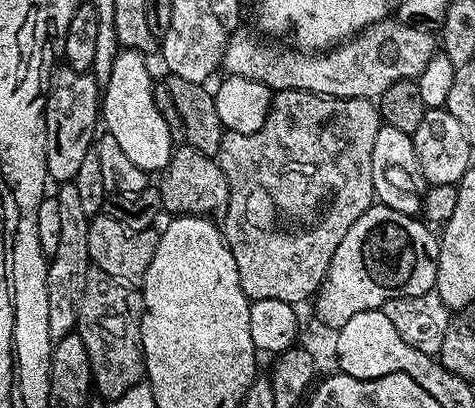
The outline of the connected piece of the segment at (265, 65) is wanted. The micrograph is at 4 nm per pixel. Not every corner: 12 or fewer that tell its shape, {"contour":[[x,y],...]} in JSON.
{"contour":[[381,19],[325,53],[235,34],[229,74],[274,93],[377,100],[417,80],[435,32]]}

